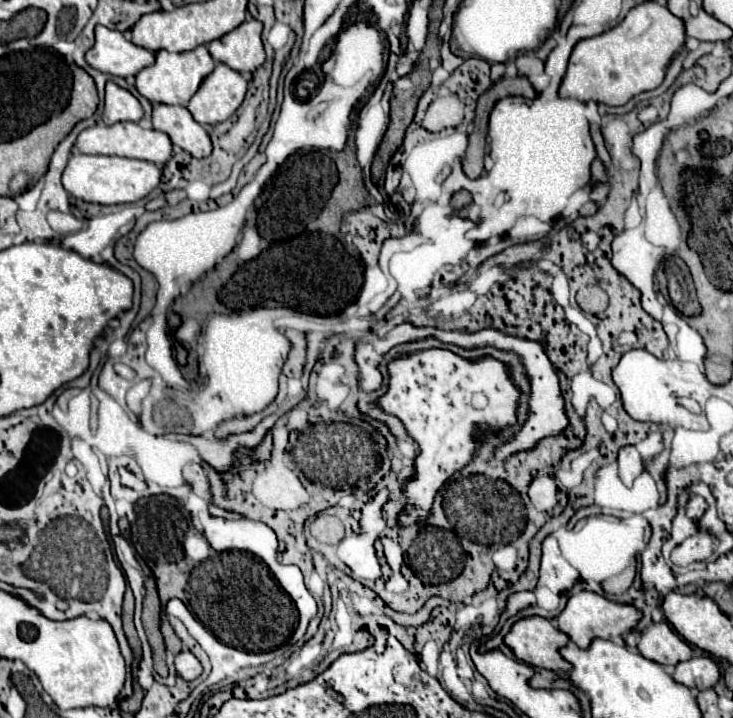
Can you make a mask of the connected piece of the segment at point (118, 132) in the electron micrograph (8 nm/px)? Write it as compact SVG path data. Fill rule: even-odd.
M130 121L128 123L114 123L114 125L92 125L78 135L76 147L80 153L142 159L142 161L156 163L158 167L164 167L164 163L172 157L172 143L166 133L154 131L154 129L142 129L138 123L130 123Z

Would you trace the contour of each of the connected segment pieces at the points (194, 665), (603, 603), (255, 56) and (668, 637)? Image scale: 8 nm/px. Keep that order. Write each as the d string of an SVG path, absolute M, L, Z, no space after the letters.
M180 651L176 657L174 657L174 667L178 671L178 675L186 681L192 681L196 679L200 673L202 673L202 665L200 661L190 653L190 651Z
M578 591L568 599L564 611L560 613L560 617L556 621L558 621L558 629L562 633L566 633L570 637L570 641L574 641L580 649L588 649L594 639L622 637L624 633L632 631L640 619L642 619L642 611L634 605L614 603L592 591Z
M256 19L244 21L240 27L226 33L222 39L212 41L208 45L208 51L214 57L214 61L224 63L238 73L252 73L266 59L260 33L262 33L260 21Z
M654 623L646 629L640 637L638 651L646 659L660 665L676 665L693 657L692 647L678 633L674 633L668 623Z

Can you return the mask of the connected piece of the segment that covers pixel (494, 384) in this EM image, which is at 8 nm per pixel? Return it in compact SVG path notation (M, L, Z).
M438 347L392 359L388 375L388 391L378 397L376 405L384 413L398 417L420 449L414 461L414 475L402 483L406 507L398 515L398 525L408 527L430 517L438 489L448 477L472 463L486 435L496 435L500 429L516 425L520 389L510 377L508 363L492 355L470 361L450 349Z

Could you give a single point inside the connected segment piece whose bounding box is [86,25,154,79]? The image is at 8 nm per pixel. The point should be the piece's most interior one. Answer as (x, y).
(112, 54)

